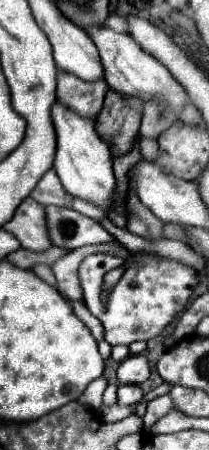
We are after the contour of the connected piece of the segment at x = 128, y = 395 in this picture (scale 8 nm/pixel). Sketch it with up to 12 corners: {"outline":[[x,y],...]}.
{"outline":[[121,384],[119,406],[135,406],[143,390],[135,384]]}

